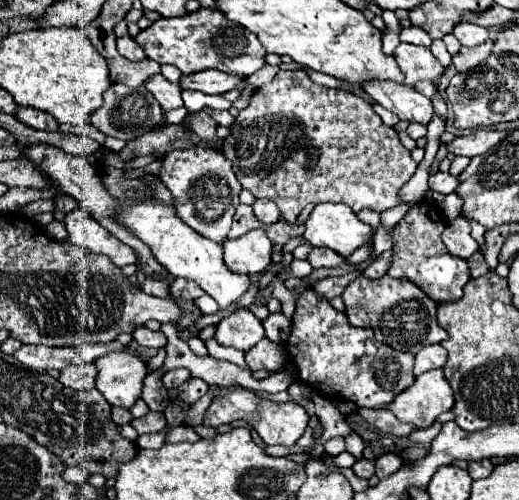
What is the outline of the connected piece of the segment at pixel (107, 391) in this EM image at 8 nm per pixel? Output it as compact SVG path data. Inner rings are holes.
M109 352L95 362L99 368L97 390L111 406L131 408L141 398L143 378L147 376L145 364L127 352Z

